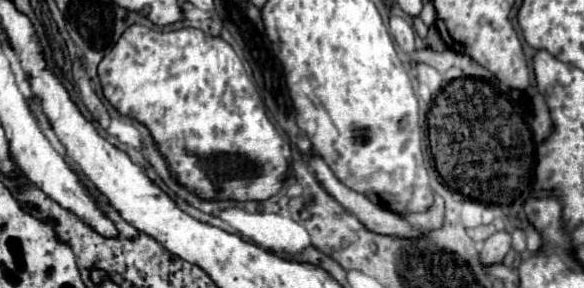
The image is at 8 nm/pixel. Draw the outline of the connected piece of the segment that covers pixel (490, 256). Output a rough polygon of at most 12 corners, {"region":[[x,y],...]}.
{"region":[[498,231],[484,241],[480,261],[502,263],[510,251],[510,235]]}

